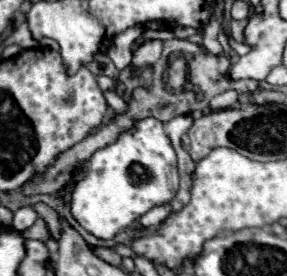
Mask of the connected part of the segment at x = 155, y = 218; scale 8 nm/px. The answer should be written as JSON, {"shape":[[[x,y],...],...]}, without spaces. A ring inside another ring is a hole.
{"shape":[[[162,204],[162,206],[156,206],[156,208],[152,208],[150,212],[146,212],[136,224],[140,226],[140,228],[150,228],[150,226],[160,226],[160,222],[170,214],[172,210],[170,210],[170,206],[168,204]]]}

